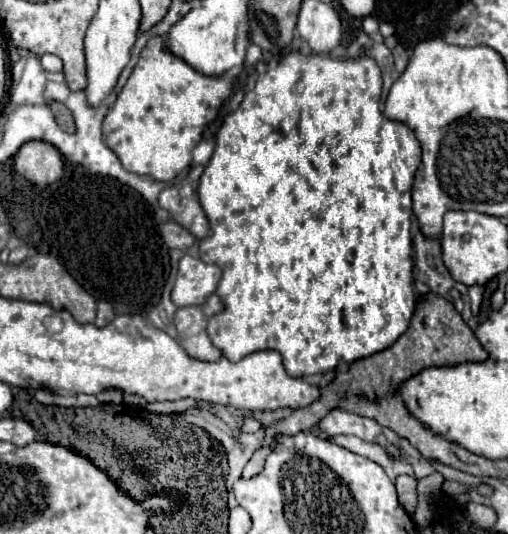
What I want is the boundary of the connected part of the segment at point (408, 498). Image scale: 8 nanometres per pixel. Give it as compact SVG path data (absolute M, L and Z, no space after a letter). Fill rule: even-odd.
M400 475L396 479L396 491L398 491L400 503L412 515L414 507L416 507L416 479L410 475Z

